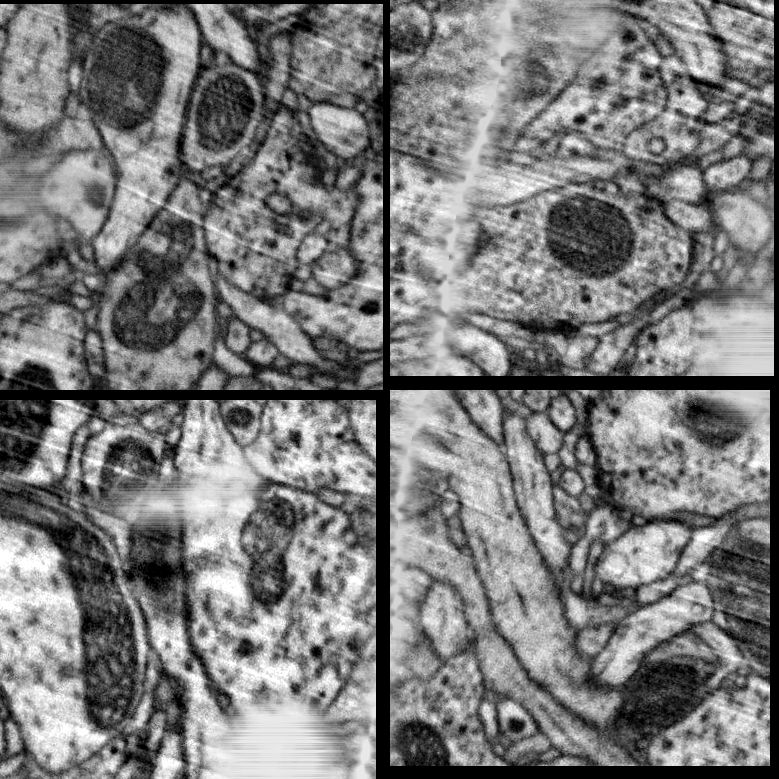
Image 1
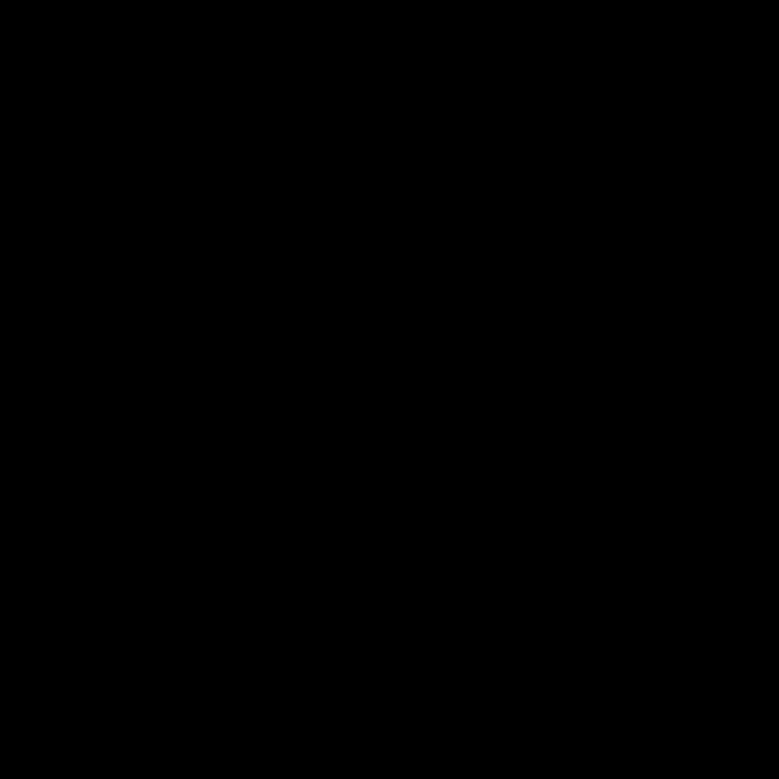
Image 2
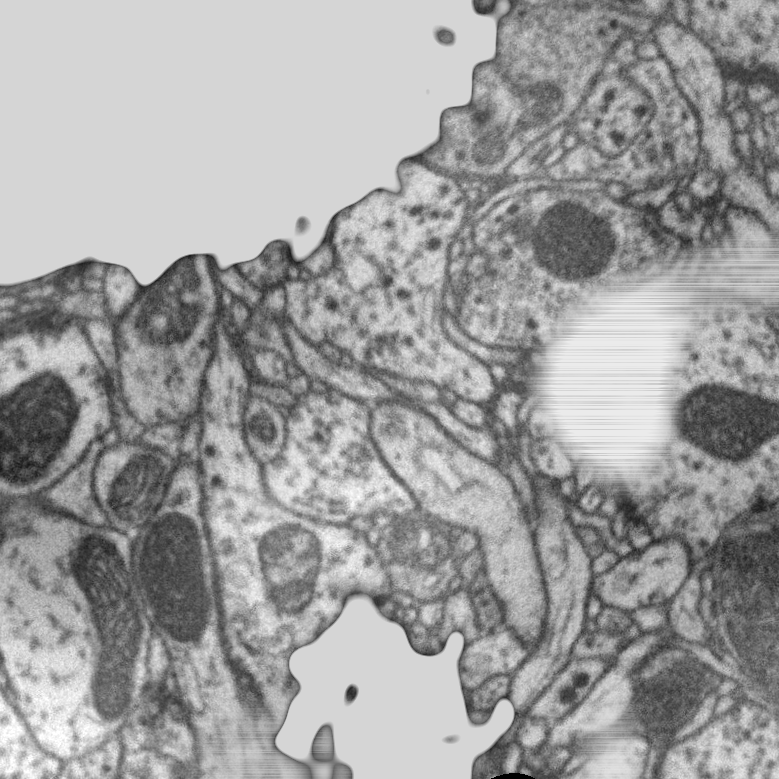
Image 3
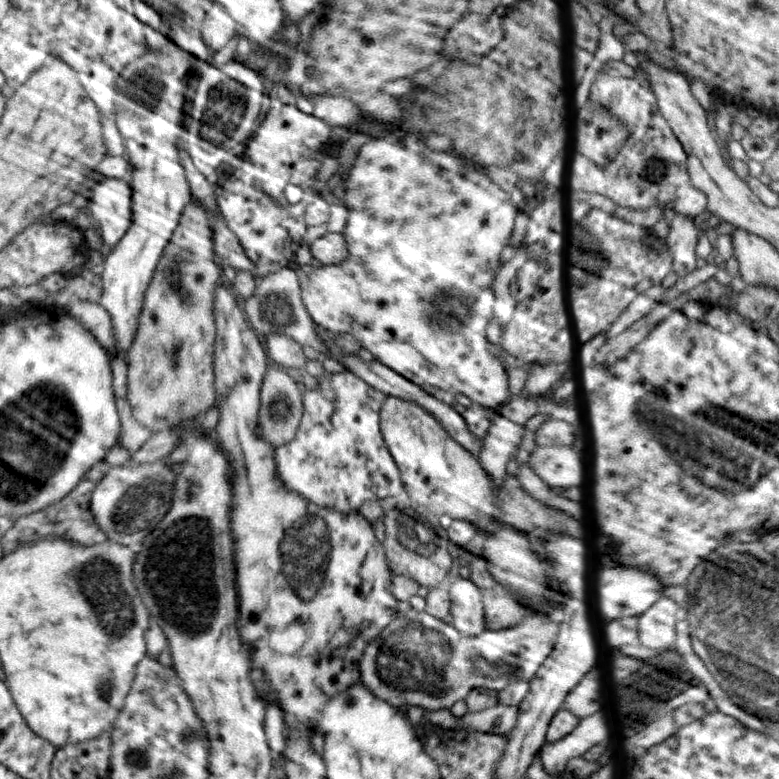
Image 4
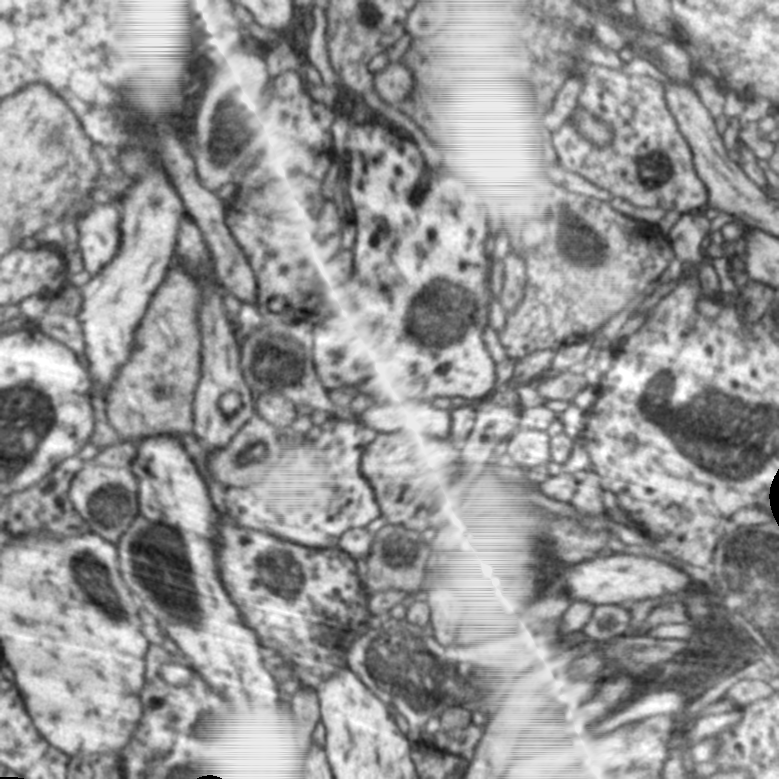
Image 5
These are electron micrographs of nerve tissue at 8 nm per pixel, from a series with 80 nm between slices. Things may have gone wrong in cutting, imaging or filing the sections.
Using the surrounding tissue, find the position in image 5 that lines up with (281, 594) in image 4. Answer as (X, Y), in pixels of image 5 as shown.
(267, 600)

